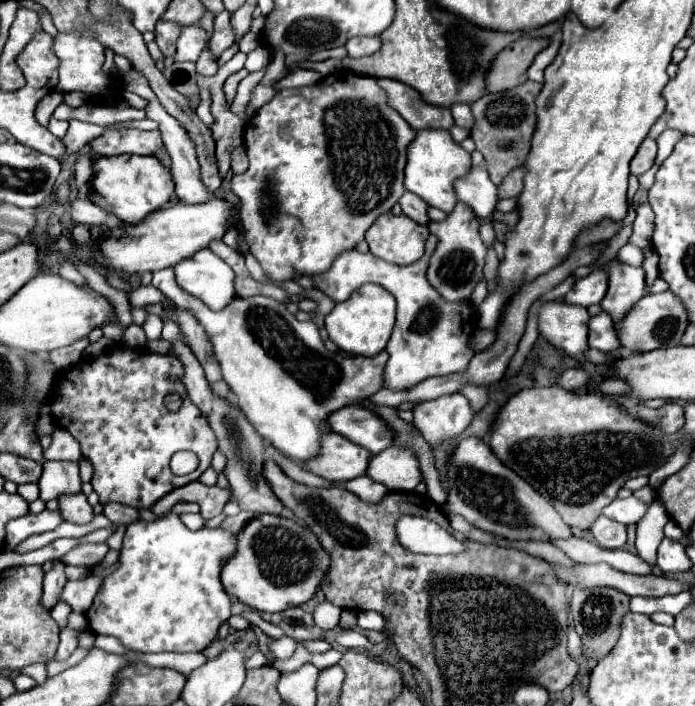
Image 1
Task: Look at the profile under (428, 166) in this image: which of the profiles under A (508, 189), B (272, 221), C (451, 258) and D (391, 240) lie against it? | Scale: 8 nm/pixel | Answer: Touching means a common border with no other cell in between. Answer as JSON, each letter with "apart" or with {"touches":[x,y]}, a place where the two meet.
{"A":"apart","B":{"touches":[406,161]},"C":{"touches":[453,208]},"D":"apart"}

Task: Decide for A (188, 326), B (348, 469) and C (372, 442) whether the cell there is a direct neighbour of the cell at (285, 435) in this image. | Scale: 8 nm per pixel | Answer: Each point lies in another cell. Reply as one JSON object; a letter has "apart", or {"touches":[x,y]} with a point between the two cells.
{"A":{"touches":[207,338]},"B":{"touches":[318,449]},"C":{"touches":[336,410]}}

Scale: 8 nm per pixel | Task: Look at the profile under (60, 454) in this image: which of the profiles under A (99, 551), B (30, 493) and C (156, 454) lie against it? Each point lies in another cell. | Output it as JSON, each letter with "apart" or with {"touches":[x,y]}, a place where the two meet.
{"A":"apart","B":"apart","C":{"touches":[73,437]}}

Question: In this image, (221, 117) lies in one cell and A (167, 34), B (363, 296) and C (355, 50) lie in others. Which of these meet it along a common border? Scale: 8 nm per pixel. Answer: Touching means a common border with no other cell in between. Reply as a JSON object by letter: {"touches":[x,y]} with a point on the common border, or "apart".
{"A":"apart","B":"apart","C":"apart"}

